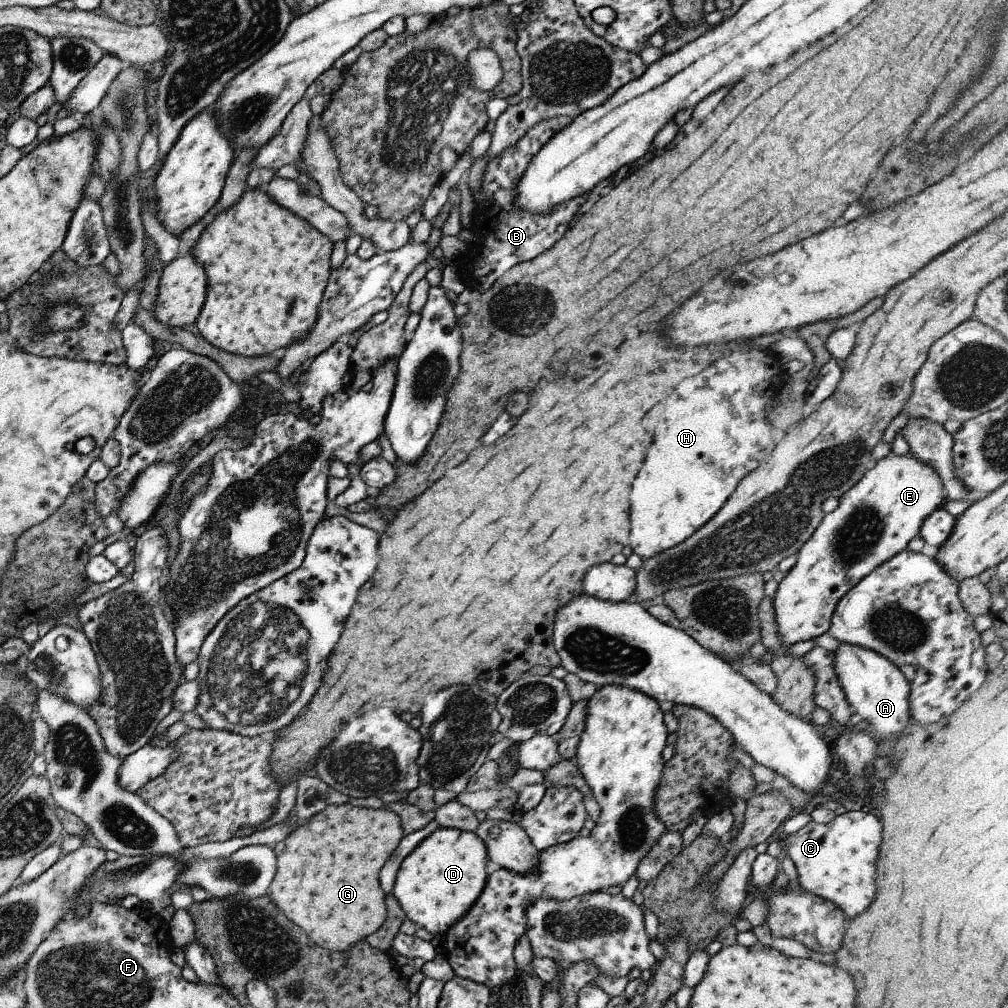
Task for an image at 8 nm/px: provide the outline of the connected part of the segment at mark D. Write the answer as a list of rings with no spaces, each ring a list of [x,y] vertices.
[[[437,827],[401,861],[393,895],[407,920],[440,939],[444,930],[477,900],[490,867],[485,845],[473,831]]]

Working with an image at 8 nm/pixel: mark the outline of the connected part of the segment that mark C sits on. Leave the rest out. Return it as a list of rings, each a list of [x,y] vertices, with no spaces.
[[[847,811],[826,824],[809,821],[798,831],[781,839],[782,852],[789,855],[797,873],[798,885],[805,893],[831,901],[847,918],[857,916],[873,900],[875,866],[881,842],[882,824],[876,812]]]

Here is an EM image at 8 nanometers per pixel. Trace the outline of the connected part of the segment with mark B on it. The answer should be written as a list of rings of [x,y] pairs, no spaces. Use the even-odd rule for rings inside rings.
[[[552,116],[551,118],[539,121],[534,124],[521,138],[517,139],[512,145],[506,146],[496,157],[493,157],[485,166],[481,178],[479,190],[472,195],[472,221],[469,221],[468,230],[472,231],[473,238],[477,238],[477,242],[473,242],[472,247],[461,254],[457,254],[454,260],[448,263],[449,267],[456,270],[457,274],[461,277],[461,282],[466,282],[465,288],[477,290],[479,293],[487,290],[493,282],[497,280],[505,271],[508,271],[516,264],[533,261],[537,255],[550,249],[568,230],[571,218],[575,216],[575,212],[579,210],[579,206],[585,202],[588,193],[580,194],[570,198],[567,202],[560,202],[556,207],[544,213],[533,214],[521,207],[514,205],[516,198],[516,188],[521,175],[525,172],[526,166],[537,151],[556,133],[562,128],[569,126],[571,122],[569,117],[566,116]]]

